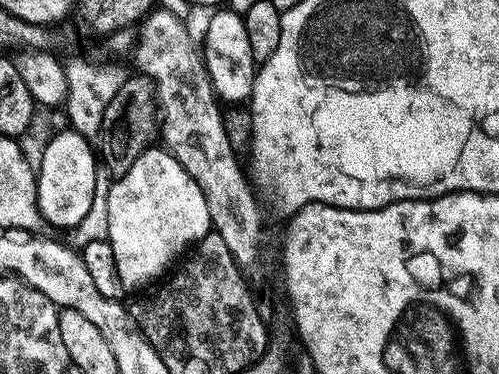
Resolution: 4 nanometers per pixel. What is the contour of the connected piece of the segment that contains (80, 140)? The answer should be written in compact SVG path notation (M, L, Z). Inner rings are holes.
M71 128L59 133L46 146L36 167L36 204L47 225L71 230L86 216L94 198L94 188L100 181L96 166L98 170L98 160L89 139Z

